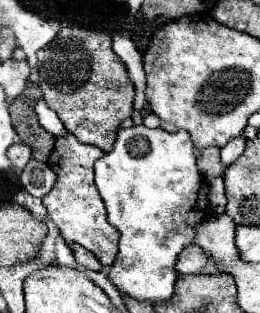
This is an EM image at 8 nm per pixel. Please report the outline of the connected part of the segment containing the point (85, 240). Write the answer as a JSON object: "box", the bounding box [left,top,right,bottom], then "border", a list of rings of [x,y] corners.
{"box":[42,133,118,267],"border":[[[70,133],[66,137],[58,137],[48,161],[52,171],[58,175],[58,181],[54,189],[42,199],[42,203],[68,245],[78,243],[86,247],[100,259],[100,263],[104,263],[104,267],[110,267],[118,251],[118,231],[114,231],[114,227],[110,227],[110,223],[106,221],[106,207],[94,183],[94,163],[102,155],[102,149],[78,143],[78,139]]]}

